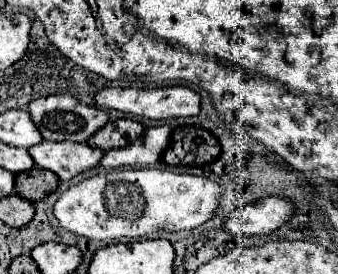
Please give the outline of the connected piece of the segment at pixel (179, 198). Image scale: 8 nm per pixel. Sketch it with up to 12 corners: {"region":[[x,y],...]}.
{"region":[[117,169],[69,187],[53,213],[81,237],[203,225],[219,183]]}

